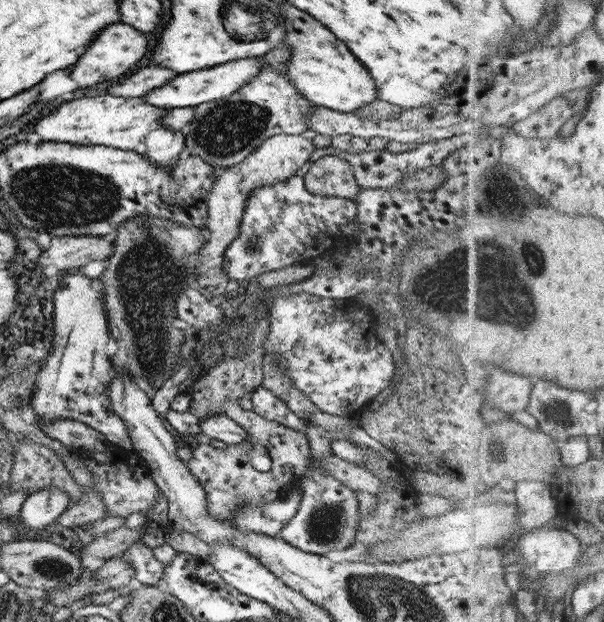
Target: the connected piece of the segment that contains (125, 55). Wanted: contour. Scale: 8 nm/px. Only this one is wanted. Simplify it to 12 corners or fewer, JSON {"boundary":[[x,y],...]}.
{"boundary":[[121,22],[72,65],[81,88],[117,83],[143,60],[147,38]]}

